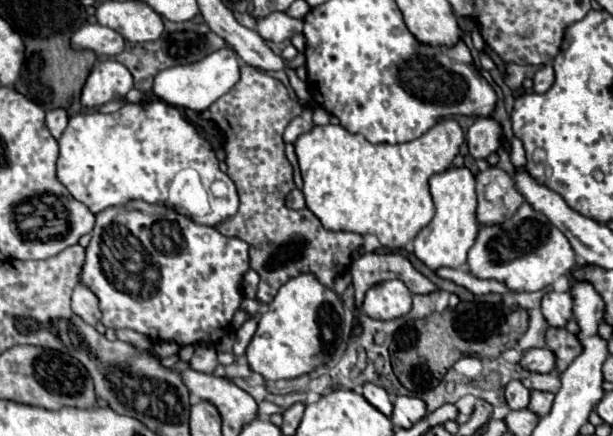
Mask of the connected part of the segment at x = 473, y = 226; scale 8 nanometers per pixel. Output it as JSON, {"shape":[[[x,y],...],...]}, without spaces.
{"shape":[[[452,167],[430,179],[430,193],[436,205],[436,215],[416,235],[414,255],[432,271],[438,267],[454,267],[454,269],[462,267],[478,235],[478,221],[474,221],[474,209],[476,209],[474,175],[466,167],[462,169]]]}

